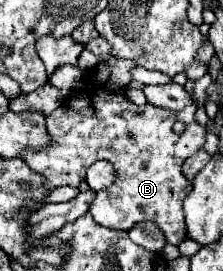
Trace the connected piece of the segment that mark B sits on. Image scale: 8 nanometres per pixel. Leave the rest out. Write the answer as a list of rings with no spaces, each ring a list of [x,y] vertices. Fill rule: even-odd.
[[[91,39],[85,49],[95,53],[101,63],[87,73],[85,87],[97,83],[105,89],[83,89],[91,105],[61,105],[47,117],[47,131],[51,131],[55,143],[43,151],[25,151],[21,159],[41,175],[47,177],[47,187],[55,189],[61,185],[77,187],[87,169],[99,161],[107,159],[117,169],[117,179],[111,187],[97,191],[93,203],[93,219],[109,229],[129,231],[137,223],[155,223],[171,245],[179,245],[187,239],[183,201],[191,191],[191,183],[181,173],[181,165],[187,157],[199,151],[205,143],[205,127],[195,123],[197,105],[191,103],[181,111],[171,111],[155,107],[151,103],[135,105],[127,99],[127,85],[133,81],[131,71],[139,67],[131,59],[117,59],[111,55],[111,45],[105,39]],[[177,121],[185,123],[183,133],[175,133],[173,125]]]

